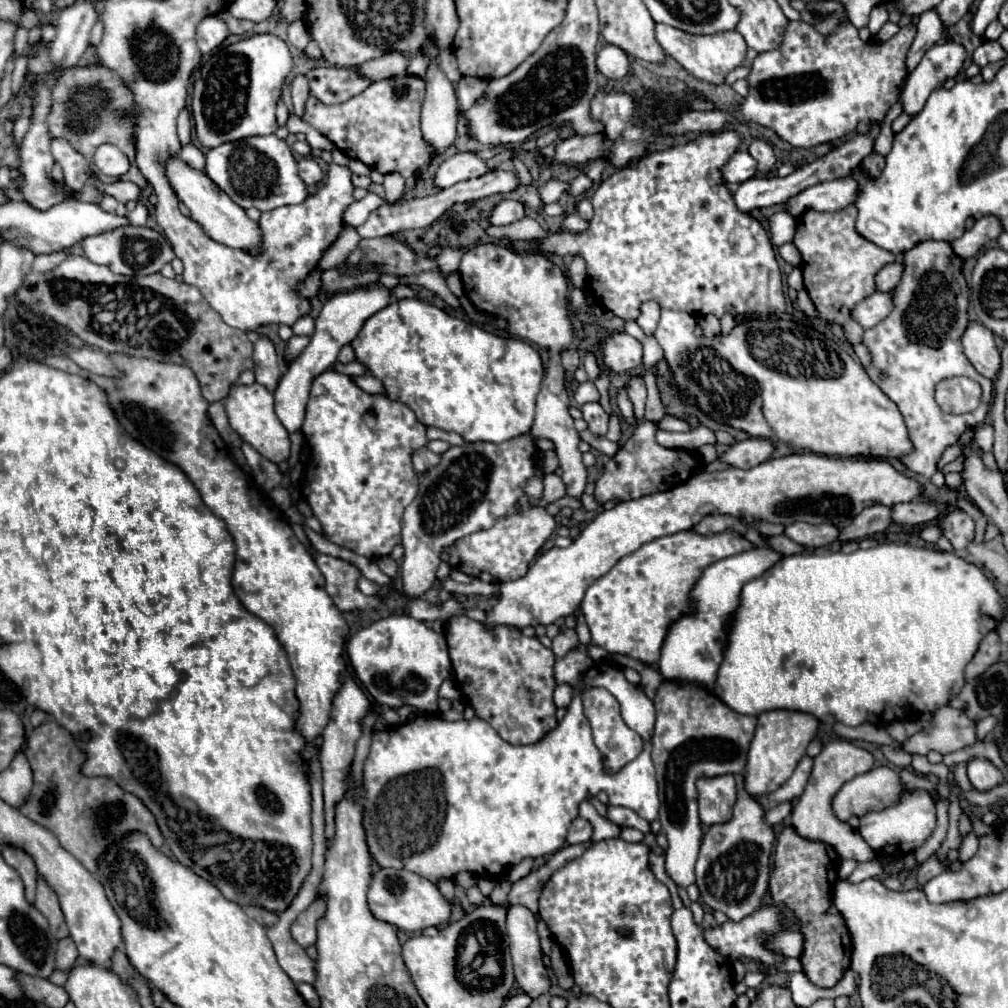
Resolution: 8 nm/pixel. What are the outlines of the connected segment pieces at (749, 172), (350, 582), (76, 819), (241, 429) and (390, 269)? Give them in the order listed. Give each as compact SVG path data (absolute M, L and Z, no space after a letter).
M738 150L724 166L722 166L722 182L740 184L756 174L756 160L746 152Z
M318 554L316 564L326 576L326 592L330 594L338 610L342 612L372 610L380 606L382 600L378 596L364 596L358 590L356 580L360 576L360 570L354 568L352 564L326 554Z
M48 718L46 722L48 724L32 730L22 750L34 772L34 786L20 812L36 824L48 828L60 840L60 846L90 872L96 872L96 858L106 850L106 846L132 830L146 832L150 842L160 848L164 844L164 836L154 820L154 814L142 804L142 800L122 790L112 778L84 776L80 768L86 762L86 754L74 742L72 734L56 724L54 718Z
M234 384L224 398L224 408L232 430L250 446L254 446L264 458L272 462L282 462L290 456L290 438L274 412L274 396L260 384Z
M382 236L382 238L366 238L366 240L360 240L358 248L348 256L348 260L334 268L334 270L326 270L322 274L322 284L324 284L324 290L326 292L342 292L342 290L354 290L354 288L360 288L360 286L368 286L368 284L374 284L378 282L378 276L380 274L396 274L396 276L412 276L412 274L418 274L418 272L424 272L424 270L440 270L444 272L444 276L452 274L458 270L458 262L462 258L462 254L470 248L474 248L476 244L468 246L468 248L462 248L462 246L448 246L444 250L444 254L440 254L436 260L430 260L430 258L420 258L416 256L410 248L406 248L402 242L394 240L392 236Z

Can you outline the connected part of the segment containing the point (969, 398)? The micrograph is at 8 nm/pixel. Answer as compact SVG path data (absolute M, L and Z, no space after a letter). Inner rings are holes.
M966 376L946 378L936 386L936 402L944 412L964 414L972 412L980 404L982 388L976 380Z

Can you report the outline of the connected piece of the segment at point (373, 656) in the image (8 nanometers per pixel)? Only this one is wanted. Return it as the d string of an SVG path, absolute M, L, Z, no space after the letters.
M388 616L358 630L348 640L346 652L368 694L390 708L410 704L422 712L438 712L438 688L444 680L454 678L444 634L410 616Z

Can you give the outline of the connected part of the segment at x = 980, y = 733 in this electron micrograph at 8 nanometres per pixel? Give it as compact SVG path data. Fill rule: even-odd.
M988 716L976 724L976 735L979 740L985 738L988 734L992 733L997 724L995 716Z

